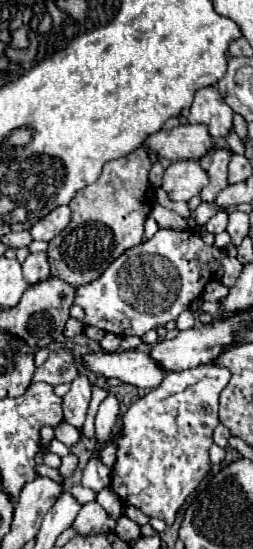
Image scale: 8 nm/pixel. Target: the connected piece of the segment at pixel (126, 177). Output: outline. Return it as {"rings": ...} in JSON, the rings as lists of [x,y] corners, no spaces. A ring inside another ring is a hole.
{"rings":[[[138,147],[130,155],[106,163],[100,179],[74,195],[70,201],[72,219],[68,227],[58,233],[46,249],[50,277],[58,277],[74,287],[86,285],[98,279],[126,249],[142,243],[144,221],[154,205],[154,189],[148,181],[150,167],[152,163],[146,149]]]}

